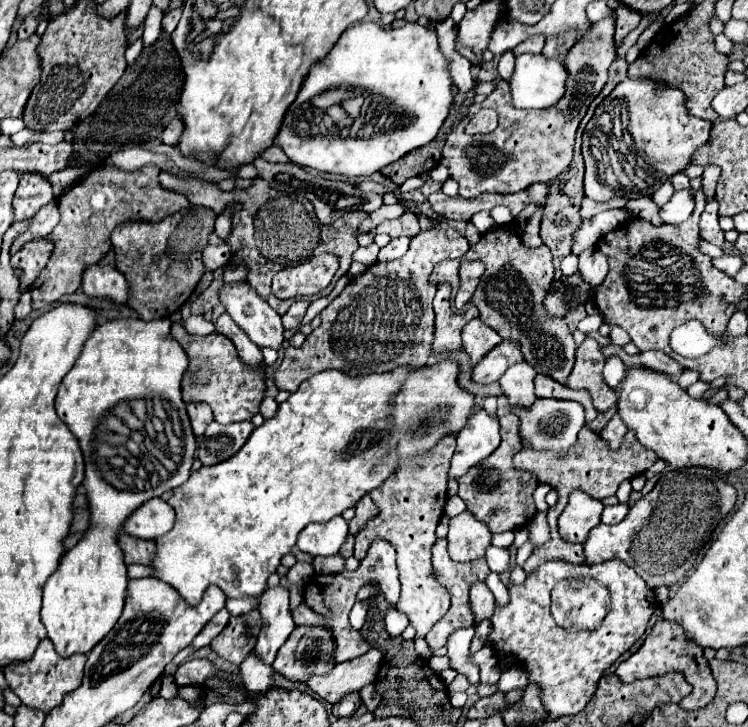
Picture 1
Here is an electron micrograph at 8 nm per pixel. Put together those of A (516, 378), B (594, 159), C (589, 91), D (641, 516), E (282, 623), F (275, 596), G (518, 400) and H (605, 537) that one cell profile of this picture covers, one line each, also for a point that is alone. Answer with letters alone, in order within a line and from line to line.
A G
B
C
D H
E F

